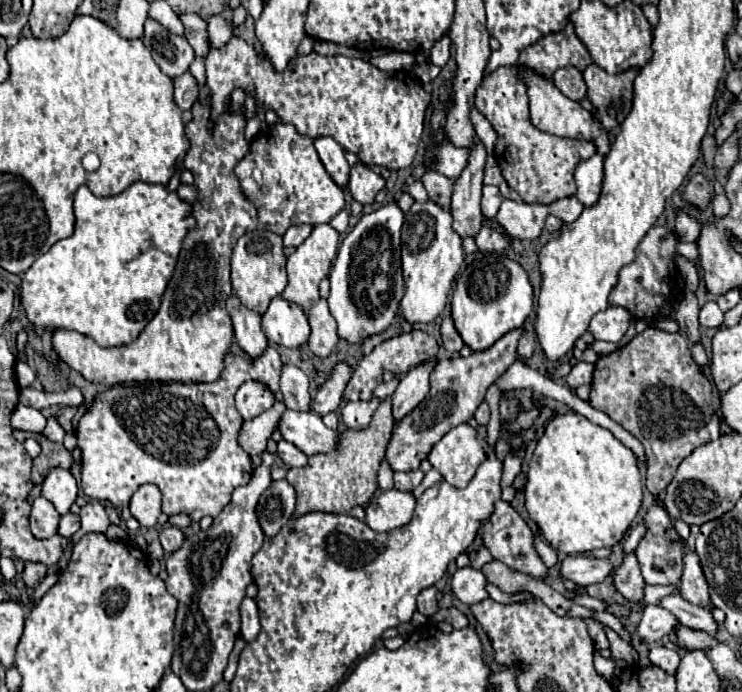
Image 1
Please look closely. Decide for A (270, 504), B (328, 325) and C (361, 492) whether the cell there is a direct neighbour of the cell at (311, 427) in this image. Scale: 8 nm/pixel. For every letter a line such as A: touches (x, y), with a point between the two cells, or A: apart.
A: apart
B: apart
C: touches (329, 451)

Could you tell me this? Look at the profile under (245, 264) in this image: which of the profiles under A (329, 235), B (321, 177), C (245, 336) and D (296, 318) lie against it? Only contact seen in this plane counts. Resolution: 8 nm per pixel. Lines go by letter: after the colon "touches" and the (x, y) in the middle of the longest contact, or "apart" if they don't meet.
A: touches (286, 276)
B: touches (270, 230)
C: touches (246, 306)
D: touches (269, 304)

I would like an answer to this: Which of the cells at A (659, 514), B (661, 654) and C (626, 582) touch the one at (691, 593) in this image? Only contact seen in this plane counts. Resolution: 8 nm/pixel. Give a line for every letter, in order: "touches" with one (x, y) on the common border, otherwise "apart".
A: touches (681, 560)
B: apart
C: apart

